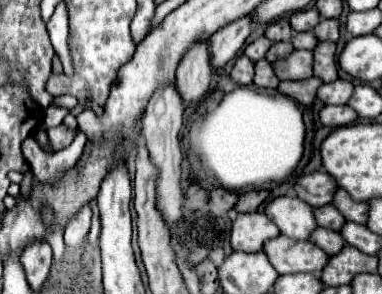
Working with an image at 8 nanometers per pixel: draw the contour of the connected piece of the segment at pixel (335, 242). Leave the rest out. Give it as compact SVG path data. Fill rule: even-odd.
M317 227L317 231L313 231L313 235L309 237L309 241L313 241L317 247L321 247L329 257L337 255L343 249L343 245L345 245L343 237L337 231L321 229L321 227Z

